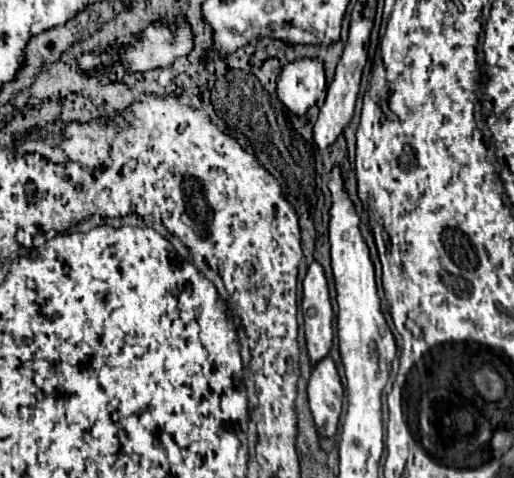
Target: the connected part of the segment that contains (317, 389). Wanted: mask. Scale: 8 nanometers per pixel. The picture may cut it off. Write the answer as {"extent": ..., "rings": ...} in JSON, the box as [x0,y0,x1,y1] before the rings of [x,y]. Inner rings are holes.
{"extent":[308,358,342,438],"rings":[[[324,358],[312,370],[308,382],[308,404],[320,438],[332,438],[342,410],[342,384],[332,358]]]}

